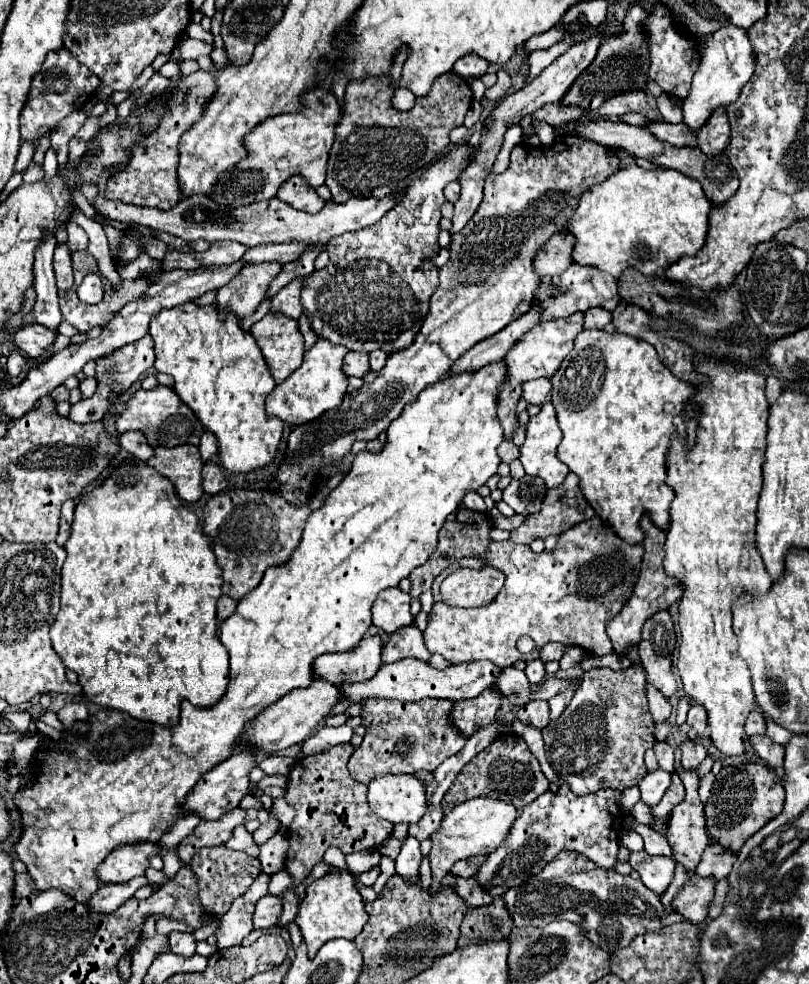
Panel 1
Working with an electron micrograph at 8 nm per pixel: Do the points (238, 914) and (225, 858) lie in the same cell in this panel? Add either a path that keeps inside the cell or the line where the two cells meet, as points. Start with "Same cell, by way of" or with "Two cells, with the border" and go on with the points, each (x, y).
Two cells, with the border (218, 916), (224, 915), (230, 909), (231, 903), (238, 896), (245, 894), (246, 890), (254, 883), (254, 880), (262, 873)

